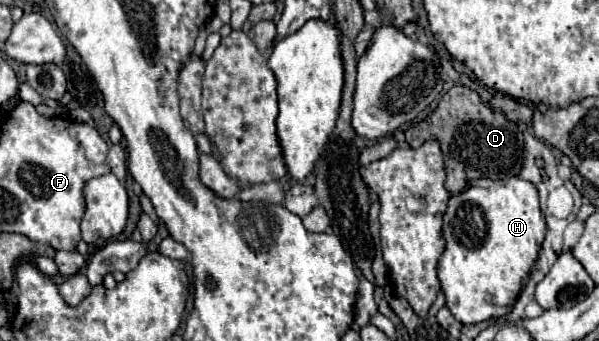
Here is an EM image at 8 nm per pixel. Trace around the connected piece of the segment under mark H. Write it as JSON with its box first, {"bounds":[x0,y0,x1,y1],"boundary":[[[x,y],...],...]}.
{"bounds":[437,177,547,325],"boundary":[[[511,177],[511,185],[505,185],[505,181],[475,179],[467,187],[470,194],[466,199],[463,193],[449,199],[443,217],[443,237],[447,245],[439,259],[437,273],[447,309],[459,323],[475,325],[511,311],[521,289],[529,283],[547,225],[539,209],[537,189],[529,181]]]}

